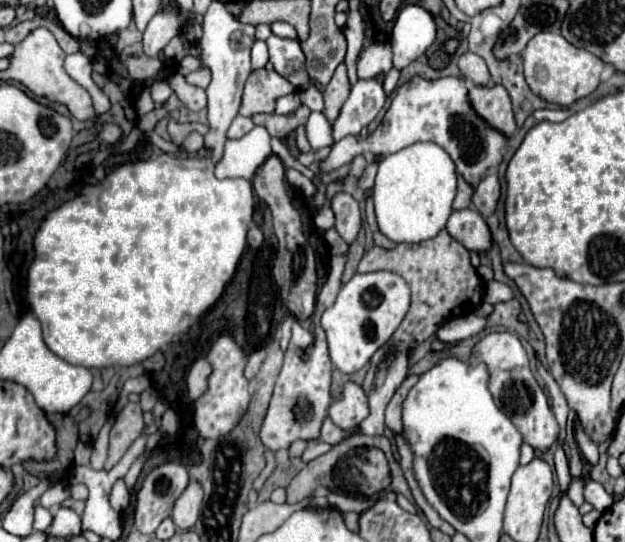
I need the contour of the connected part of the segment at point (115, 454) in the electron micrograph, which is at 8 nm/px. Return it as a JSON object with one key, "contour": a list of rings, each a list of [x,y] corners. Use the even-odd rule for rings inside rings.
{"contour":[[[129,402],[123,412],[117,416],[111,434],[109,434],[109,456],[105,462],[105,470],[111,470],[121,456],[125,454],[125,450],[129,448],[129,444],[137,438],[137,432],[141,432],[145,426],[143,422],[143,410],[137,402]]]}

